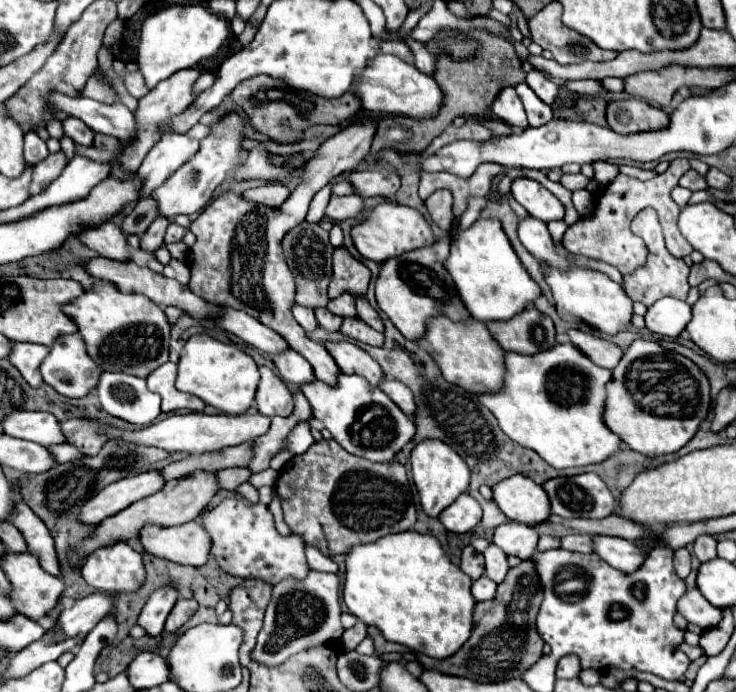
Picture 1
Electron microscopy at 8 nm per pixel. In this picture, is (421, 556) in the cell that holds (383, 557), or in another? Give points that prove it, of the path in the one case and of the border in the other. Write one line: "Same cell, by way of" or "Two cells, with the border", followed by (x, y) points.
Same cell, by way of (402, 554)

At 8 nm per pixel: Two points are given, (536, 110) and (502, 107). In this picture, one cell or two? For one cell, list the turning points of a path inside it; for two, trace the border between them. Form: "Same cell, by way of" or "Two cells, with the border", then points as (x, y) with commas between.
Two cells, with the border (514, 87), (514, 89), (517, 91), (517, 94), (519, 95), (519, 98), (521, 99), (522, 105), (524, 106), (528, 118), (529, 127)

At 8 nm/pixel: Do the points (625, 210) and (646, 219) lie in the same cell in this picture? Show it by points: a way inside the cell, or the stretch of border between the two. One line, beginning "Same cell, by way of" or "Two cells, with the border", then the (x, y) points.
Two cells, with the border (647, 247), (643, 238), (631, 230), (633, 218), (642, 209), (655, 209), (662, 226), (664, 241)

